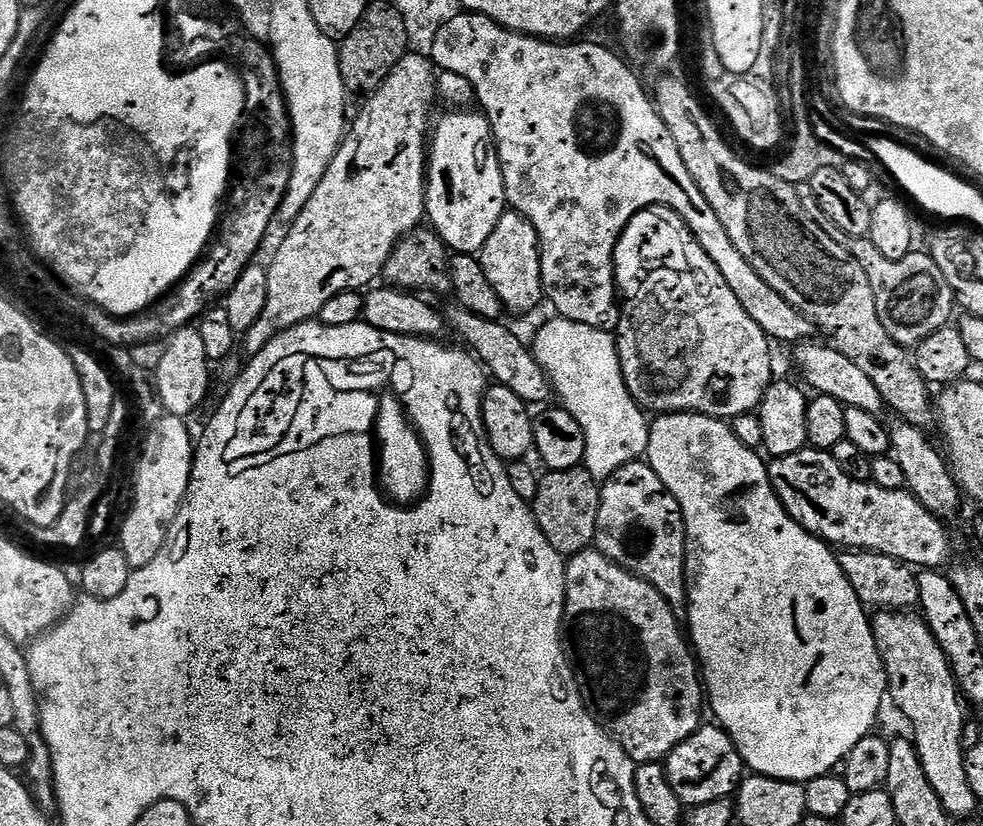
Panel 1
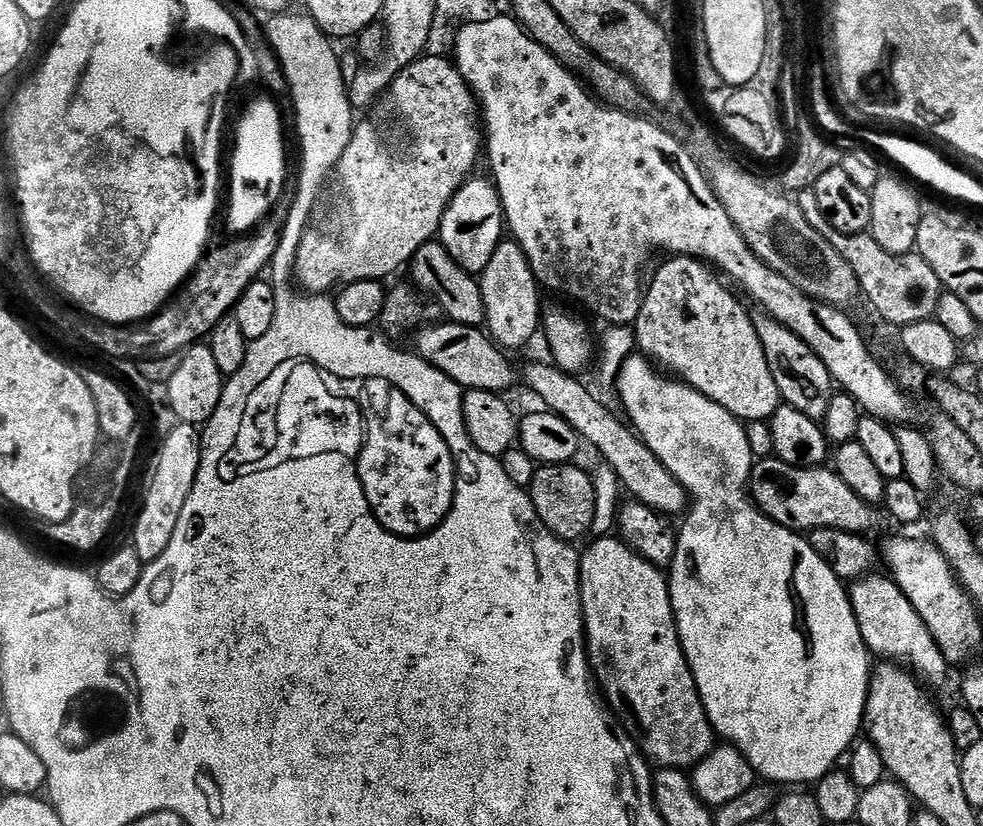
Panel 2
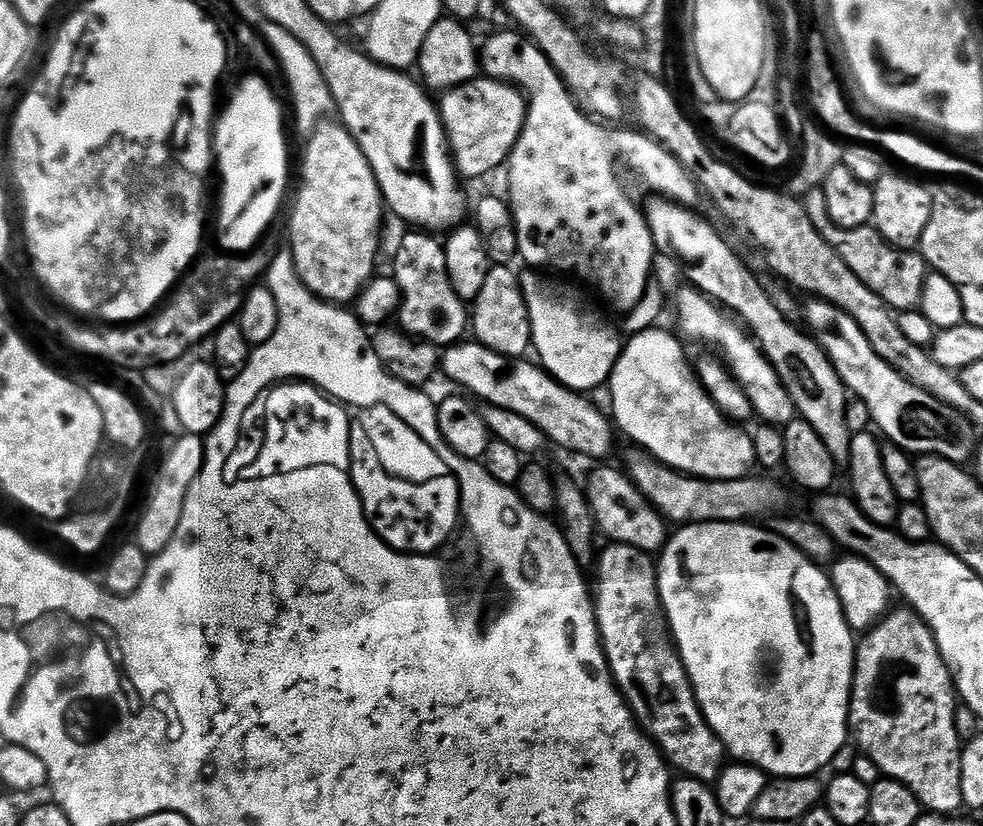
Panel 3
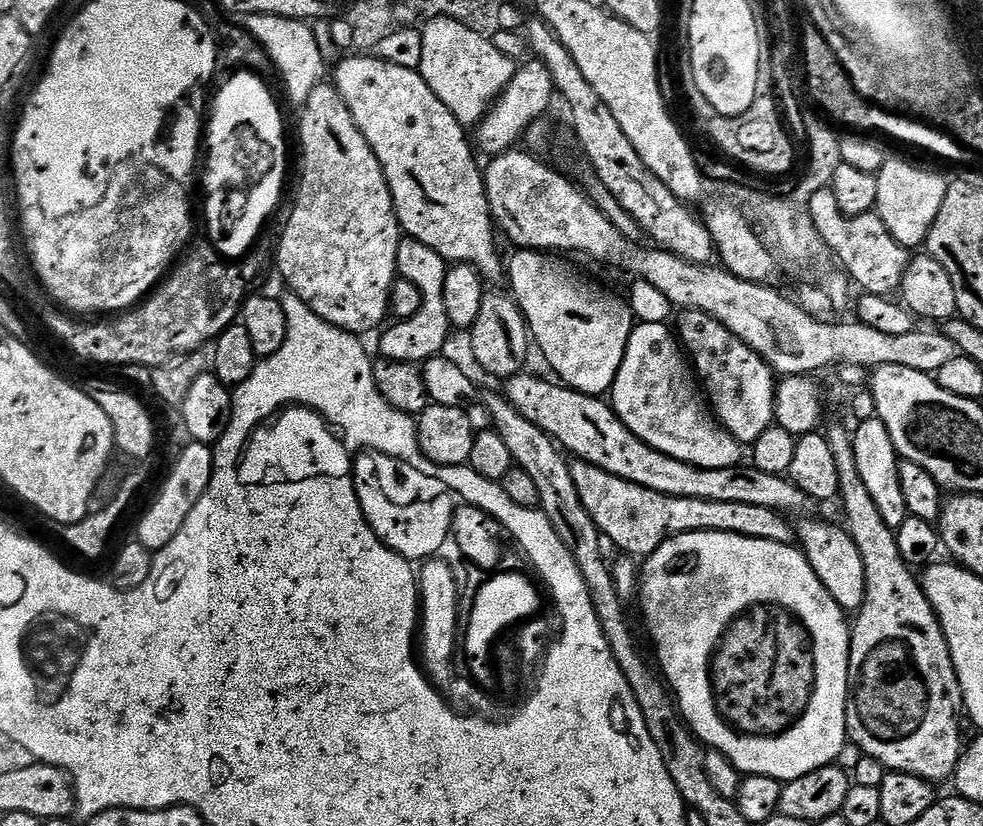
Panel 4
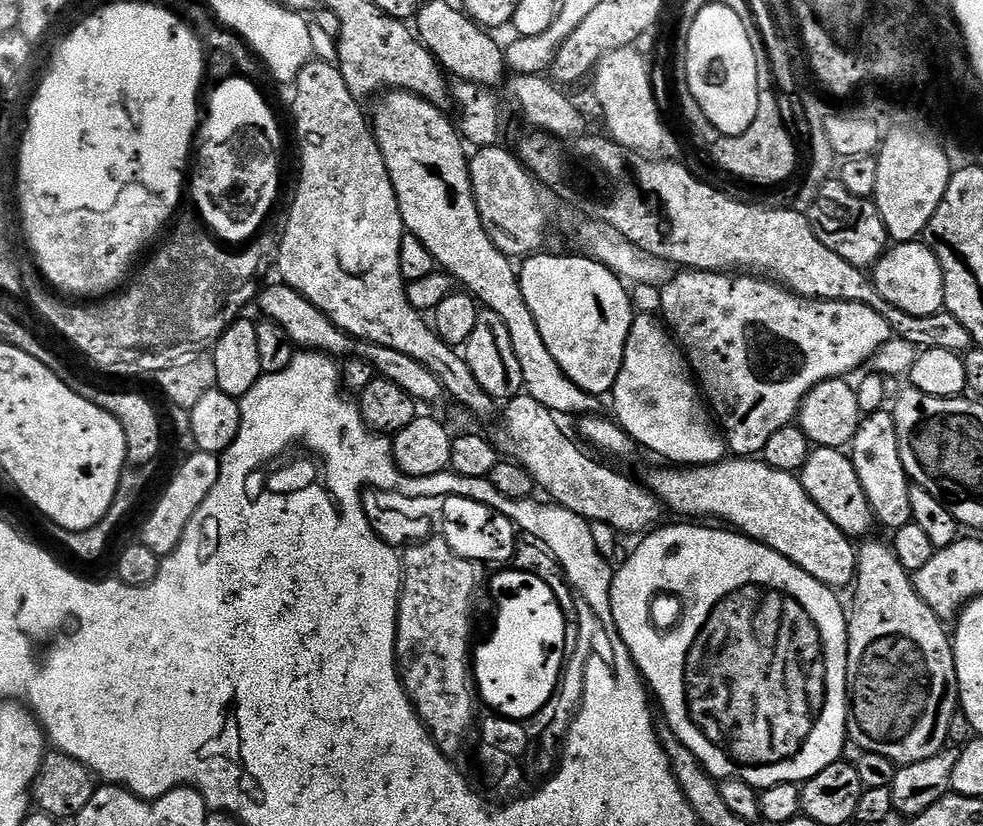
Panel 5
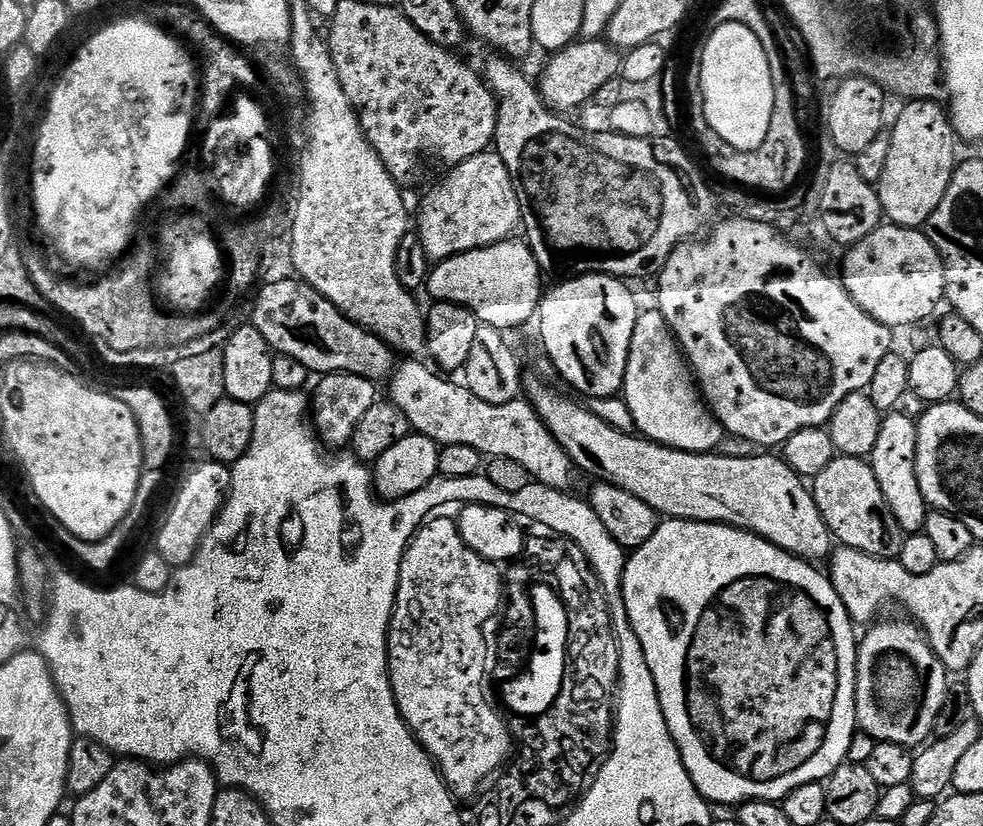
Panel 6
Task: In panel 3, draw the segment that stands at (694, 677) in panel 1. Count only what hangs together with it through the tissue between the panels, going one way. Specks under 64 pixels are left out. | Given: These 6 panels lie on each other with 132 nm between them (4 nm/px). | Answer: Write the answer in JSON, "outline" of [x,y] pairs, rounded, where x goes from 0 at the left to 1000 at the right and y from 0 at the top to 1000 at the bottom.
{"outline":[[[626,656],[617,661],[604,683],[604,735],[606,759],[610,763],[610,777],[623,822],[638,847],[647,875],[671,907],[677,921],[697,941],[727,950],[739,929],[739,907],[718,874],[700,812],[688,788],[671,728],[668,684],[660,669],[645,661]]]}

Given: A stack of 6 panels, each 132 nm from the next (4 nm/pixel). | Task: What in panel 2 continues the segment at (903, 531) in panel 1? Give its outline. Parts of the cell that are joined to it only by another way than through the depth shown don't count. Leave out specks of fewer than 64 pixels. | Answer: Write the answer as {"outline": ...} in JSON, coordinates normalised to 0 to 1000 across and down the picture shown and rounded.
{"outline":[[[788,554],[774,556],[765,569],[763,599],[771,615],[780,616],[781,610],[793,610],[793,634],[815,646],[824,645],[829,639],[883,646],[886,639],[895,634],[896,621],[873,603],[873,598],[869,598],[869,593],[865,593],[865,588],[861,588],[861,584],[857,584],[851,571],[842,564],[813,567]]]}

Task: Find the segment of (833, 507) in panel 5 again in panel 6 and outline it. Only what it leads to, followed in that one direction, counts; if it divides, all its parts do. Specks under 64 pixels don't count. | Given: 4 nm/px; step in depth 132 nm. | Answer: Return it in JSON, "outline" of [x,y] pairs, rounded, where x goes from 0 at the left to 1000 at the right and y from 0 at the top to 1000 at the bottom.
{"outline":[[[852,552],[838,571],[827,577],[826,586],[829,610],[842,634],[842,643],[858,662],[872,663],[886,673],[915,674],[922,645],[903,614],[887,565],[880,556]]]}

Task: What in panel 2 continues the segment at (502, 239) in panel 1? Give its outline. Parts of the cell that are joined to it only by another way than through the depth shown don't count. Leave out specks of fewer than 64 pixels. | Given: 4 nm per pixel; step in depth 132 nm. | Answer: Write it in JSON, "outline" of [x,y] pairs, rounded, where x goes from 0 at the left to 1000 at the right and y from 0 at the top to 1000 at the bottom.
{"outline":[[[517,288],[503,303],[498,322],[487,331],[490,366],[494,370],[492,392],[494,401],[510,423],[533,421],[551,397],[551,367],[549,368],[550,345],[545,343],[539,317],[524,291]]]}

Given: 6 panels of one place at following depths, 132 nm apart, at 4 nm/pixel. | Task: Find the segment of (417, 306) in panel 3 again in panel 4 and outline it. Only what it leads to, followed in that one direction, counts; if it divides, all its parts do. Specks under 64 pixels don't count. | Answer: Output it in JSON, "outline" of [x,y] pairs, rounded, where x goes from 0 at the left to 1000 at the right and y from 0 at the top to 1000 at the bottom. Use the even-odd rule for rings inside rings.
{"outline":[[[418,288],[407,292],[403,327],[410,338],[415,339],[428,354],[428,370],[425,380],[421,380],[421,385],[400,391],[401,395],[396,402],[386,403],[388,404],[387,421],[391,425],[388,427],[392,432],[399,433],[406,427],[408,432],[414,435],[415,439],[427,443],[438,431],[449,430],[453,425],[452,415],[456,412],[456,402],[458,403],[452,364],[456,326],[457,321],[437,298]],[[406,421],[407,426],[403,426]]]}

